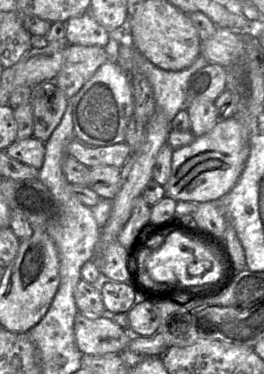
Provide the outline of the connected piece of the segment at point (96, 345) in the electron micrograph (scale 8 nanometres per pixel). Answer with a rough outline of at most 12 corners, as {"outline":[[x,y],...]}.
{"outline":[[78,312],[74,333],[83,355],[119,354],[129,330],[108,314]]}

